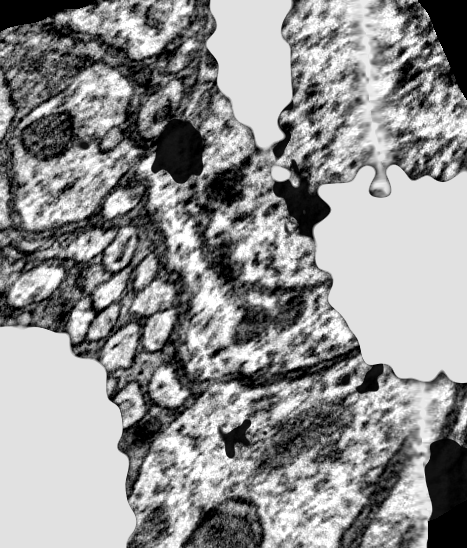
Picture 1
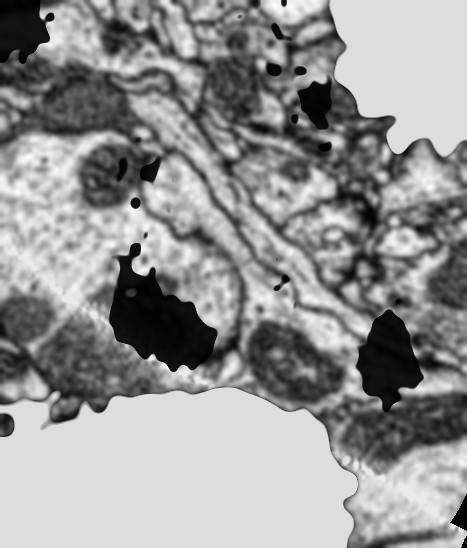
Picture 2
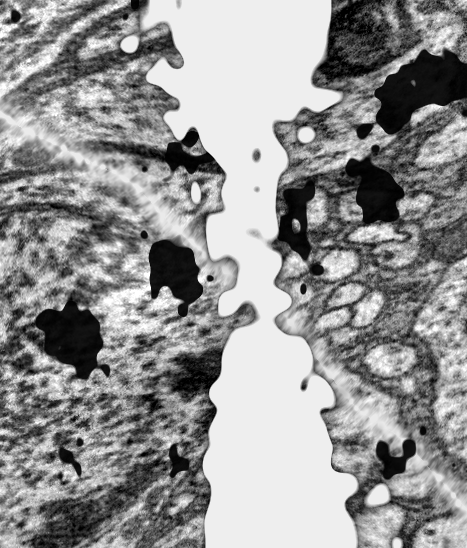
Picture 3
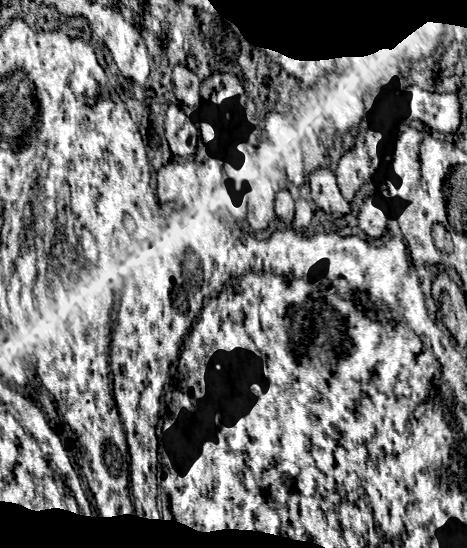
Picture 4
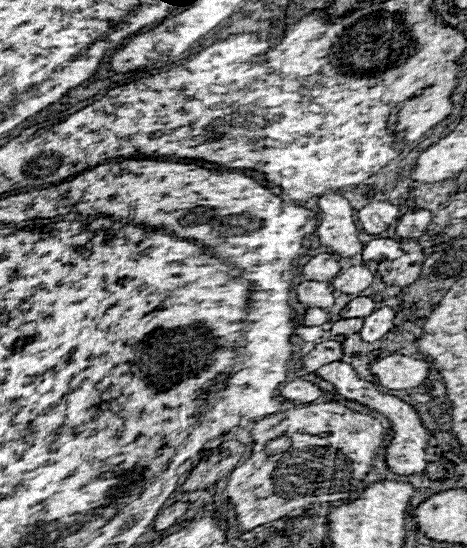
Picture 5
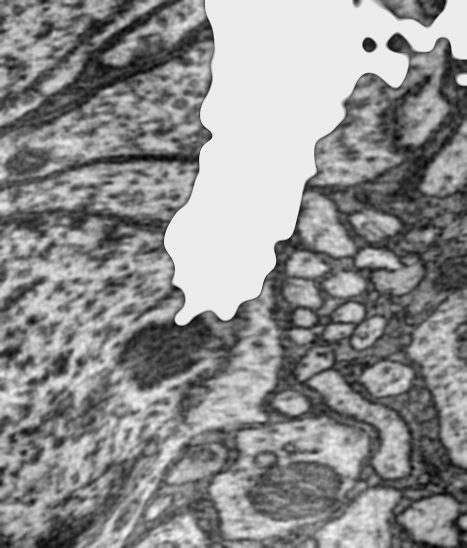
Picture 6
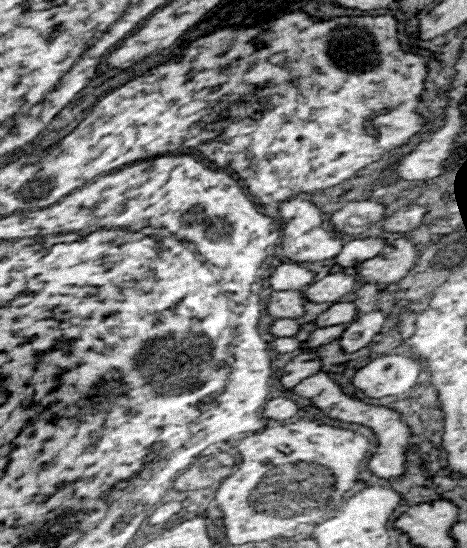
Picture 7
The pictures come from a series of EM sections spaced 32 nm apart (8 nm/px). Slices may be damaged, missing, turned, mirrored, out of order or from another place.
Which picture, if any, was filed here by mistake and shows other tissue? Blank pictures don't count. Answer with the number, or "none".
2

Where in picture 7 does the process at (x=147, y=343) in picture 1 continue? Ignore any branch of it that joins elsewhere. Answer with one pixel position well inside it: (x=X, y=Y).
(x=290, y=276)

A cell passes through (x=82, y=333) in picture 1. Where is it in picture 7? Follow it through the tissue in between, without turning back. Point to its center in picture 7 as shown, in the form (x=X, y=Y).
(x=362, y=331)

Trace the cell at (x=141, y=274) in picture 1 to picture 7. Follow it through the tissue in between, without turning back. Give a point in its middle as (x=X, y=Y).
(x=285, y=328)

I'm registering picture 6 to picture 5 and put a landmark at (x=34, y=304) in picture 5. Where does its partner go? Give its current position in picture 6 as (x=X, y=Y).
(x=20, y=307)

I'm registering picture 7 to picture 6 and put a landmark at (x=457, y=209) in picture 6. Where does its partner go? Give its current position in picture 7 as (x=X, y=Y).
(x=442, y=189)

